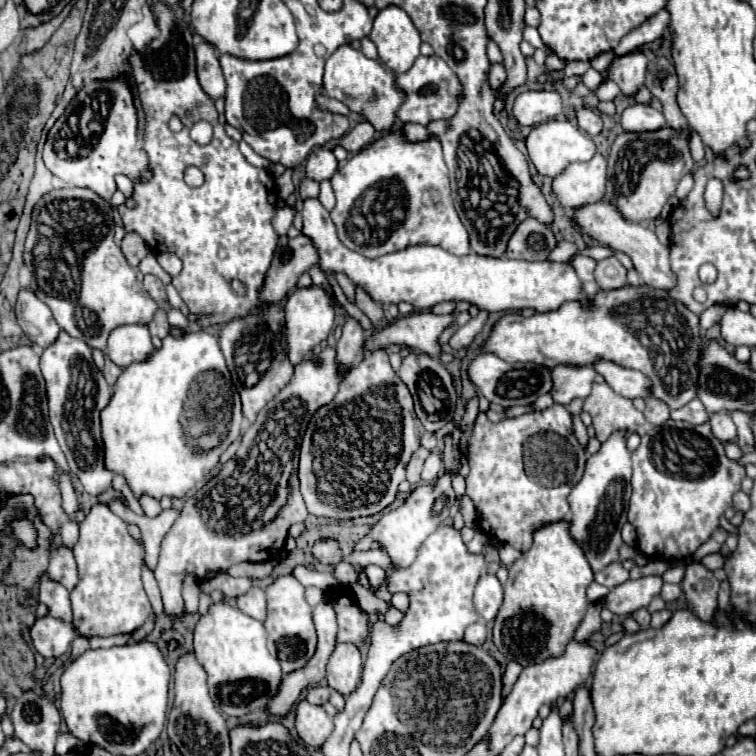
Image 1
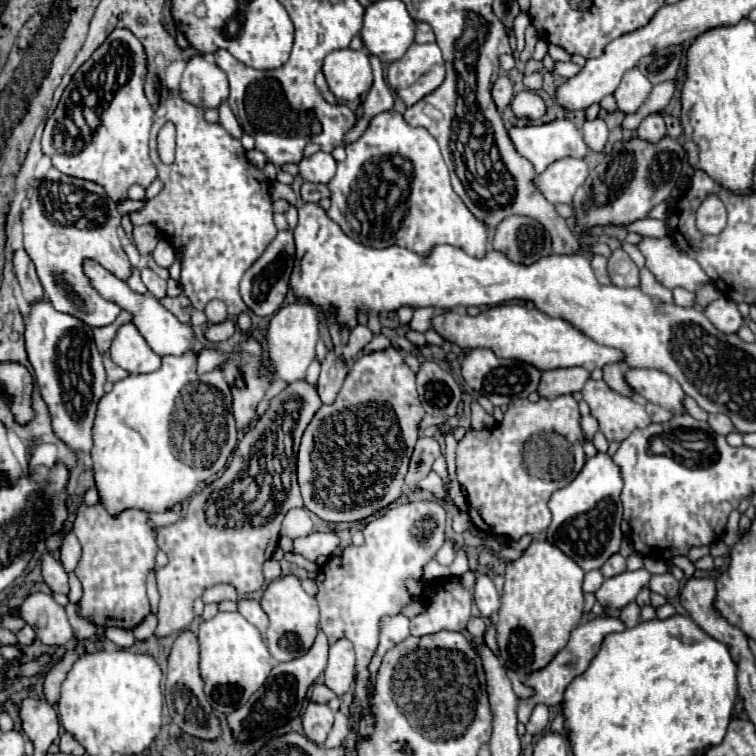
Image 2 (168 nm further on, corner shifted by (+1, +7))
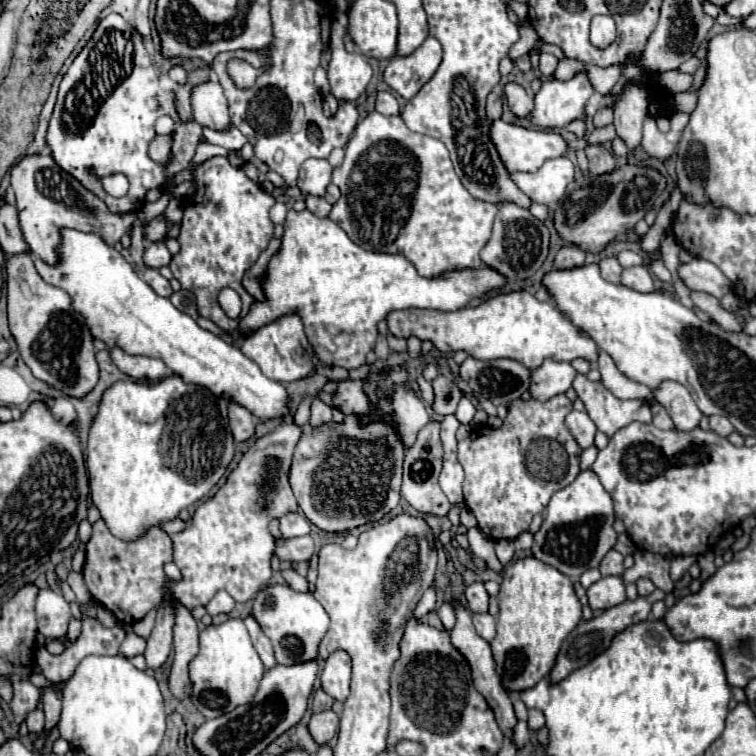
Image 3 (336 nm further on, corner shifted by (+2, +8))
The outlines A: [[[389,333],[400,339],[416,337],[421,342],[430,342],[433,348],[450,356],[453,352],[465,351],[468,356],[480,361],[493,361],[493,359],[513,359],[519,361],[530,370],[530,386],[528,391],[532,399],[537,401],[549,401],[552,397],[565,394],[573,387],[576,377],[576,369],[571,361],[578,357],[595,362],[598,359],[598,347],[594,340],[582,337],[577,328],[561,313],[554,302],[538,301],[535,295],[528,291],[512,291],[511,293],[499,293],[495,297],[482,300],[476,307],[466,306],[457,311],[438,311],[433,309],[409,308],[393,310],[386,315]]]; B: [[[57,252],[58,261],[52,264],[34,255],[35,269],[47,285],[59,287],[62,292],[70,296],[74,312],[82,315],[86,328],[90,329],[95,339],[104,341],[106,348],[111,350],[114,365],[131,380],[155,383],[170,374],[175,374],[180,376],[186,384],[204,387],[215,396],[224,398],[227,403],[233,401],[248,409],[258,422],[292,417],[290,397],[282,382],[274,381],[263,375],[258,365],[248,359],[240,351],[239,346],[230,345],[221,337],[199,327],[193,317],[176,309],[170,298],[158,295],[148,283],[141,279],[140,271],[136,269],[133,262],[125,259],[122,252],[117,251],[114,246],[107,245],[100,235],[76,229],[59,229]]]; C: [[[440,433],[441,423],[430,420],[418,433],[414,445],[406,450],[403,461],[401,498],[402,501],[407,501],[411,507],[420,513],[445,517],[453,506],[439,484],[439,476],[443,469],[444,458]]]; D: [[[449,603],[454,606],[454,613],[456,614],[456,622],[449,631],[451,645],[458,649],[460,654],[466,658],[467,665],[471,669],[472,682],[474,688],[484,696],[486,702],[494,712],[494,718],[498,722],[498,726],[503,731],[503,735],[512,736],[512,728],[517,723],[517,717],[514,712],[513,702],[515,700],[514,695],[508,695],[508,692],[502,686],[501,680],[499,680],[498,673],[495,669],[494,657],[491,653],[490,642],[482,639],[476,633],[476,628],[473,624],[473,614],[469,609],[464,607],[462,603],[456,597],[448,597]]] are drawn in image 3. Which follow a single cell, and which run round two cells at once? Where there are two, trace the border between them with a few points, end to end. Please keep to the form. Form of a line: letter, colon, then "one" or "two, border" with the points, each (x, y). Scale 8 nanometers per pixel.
A: two, border (570, 362), (558, 361), (548, 357), (530, 370)
B: two, border (110, 349), (118, 346), (130, 354), (158, 358), (170, 373)
C: one
D: one

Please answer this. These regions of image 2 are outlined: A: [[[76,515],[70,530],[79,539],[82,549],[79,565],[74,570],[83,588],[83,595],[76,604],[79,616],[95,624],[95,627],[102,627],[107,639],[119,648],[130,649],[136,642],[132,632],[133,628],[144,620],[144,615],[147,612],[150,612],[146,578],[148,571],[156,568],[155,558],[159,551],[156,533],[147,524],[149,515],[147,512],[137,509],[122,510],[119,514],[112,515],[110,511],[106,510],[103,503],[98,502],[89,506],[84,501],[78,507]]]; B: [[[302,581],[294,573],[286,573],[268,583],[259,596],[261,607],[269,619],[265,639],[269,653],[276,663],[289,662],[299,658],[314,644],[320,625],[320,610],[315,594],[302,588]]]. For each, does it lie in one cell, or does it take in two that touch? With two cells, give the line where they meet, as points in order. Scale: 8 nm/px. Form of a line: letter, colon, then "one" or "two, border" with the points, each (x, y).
A: two, border (104, 629), (110, 626), (117, 626), (131, 630)
B: one

